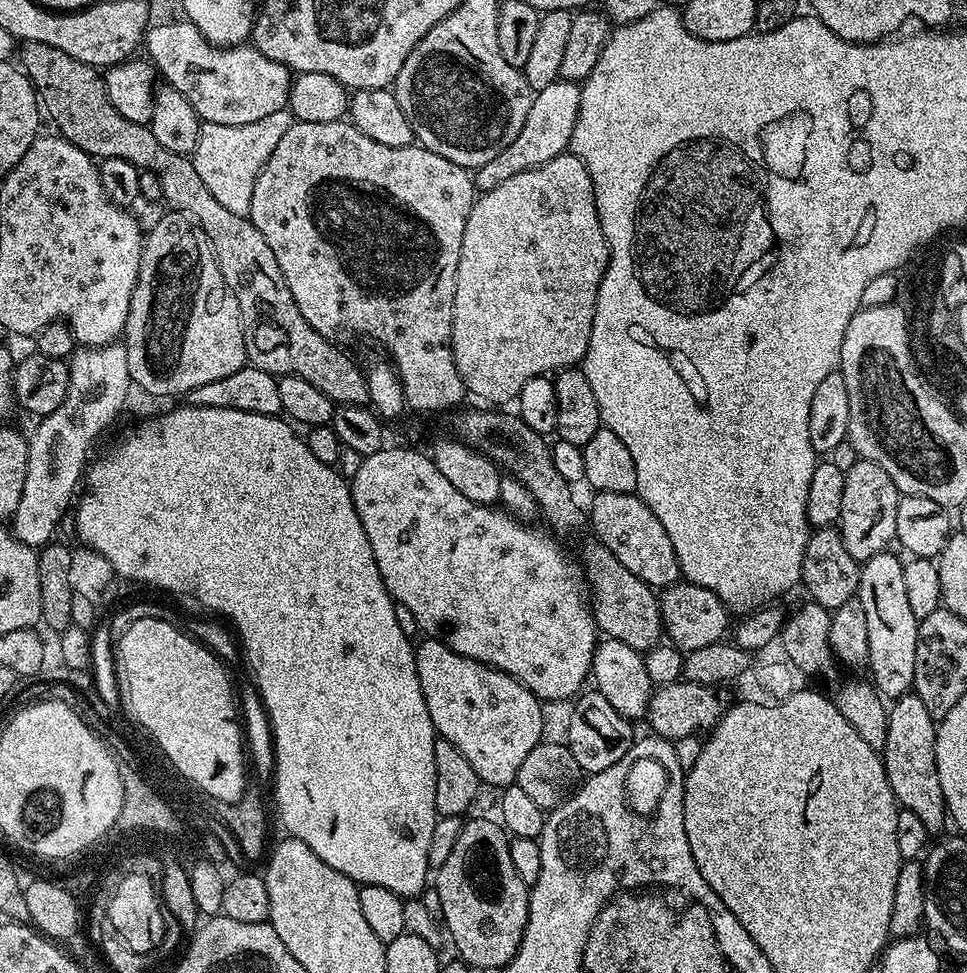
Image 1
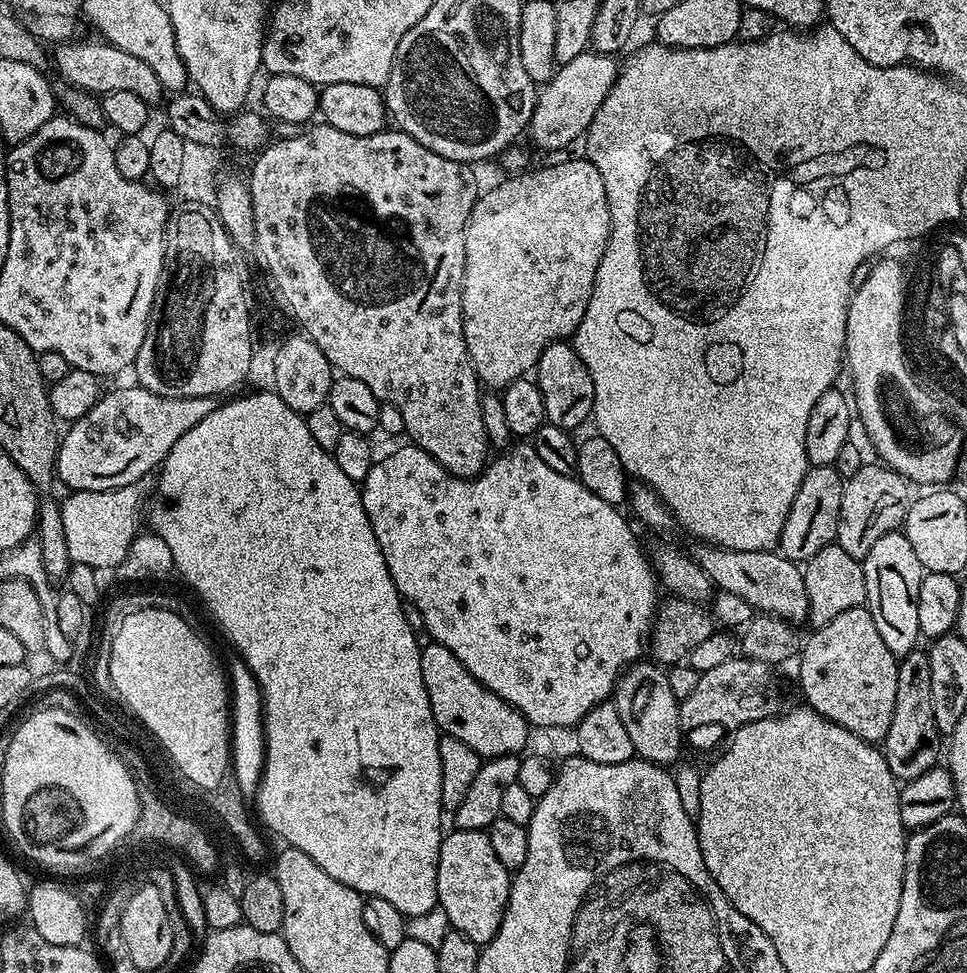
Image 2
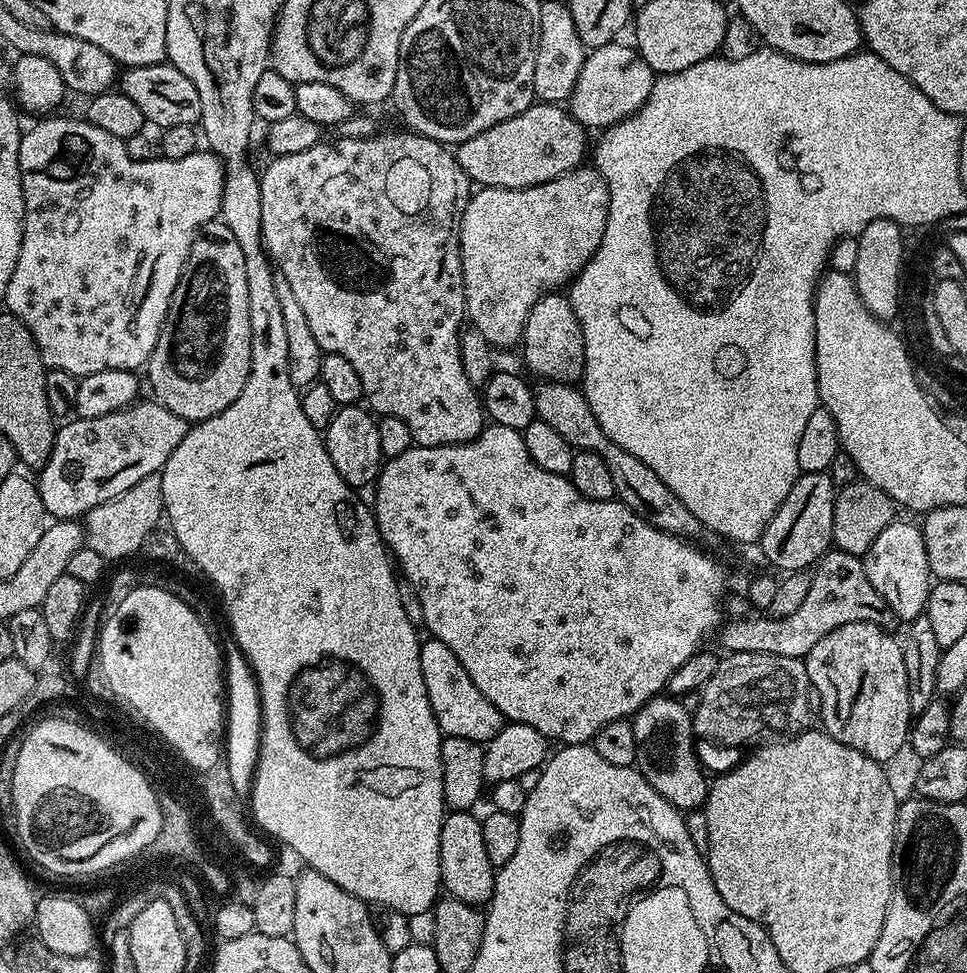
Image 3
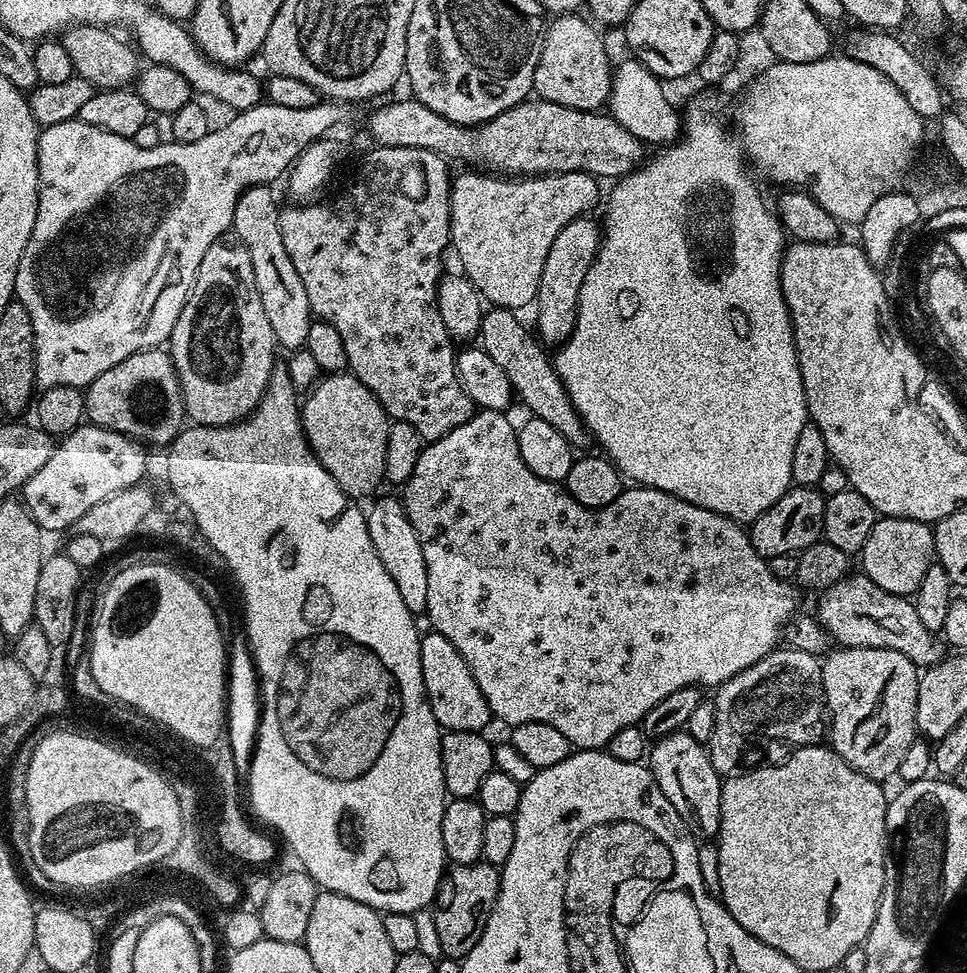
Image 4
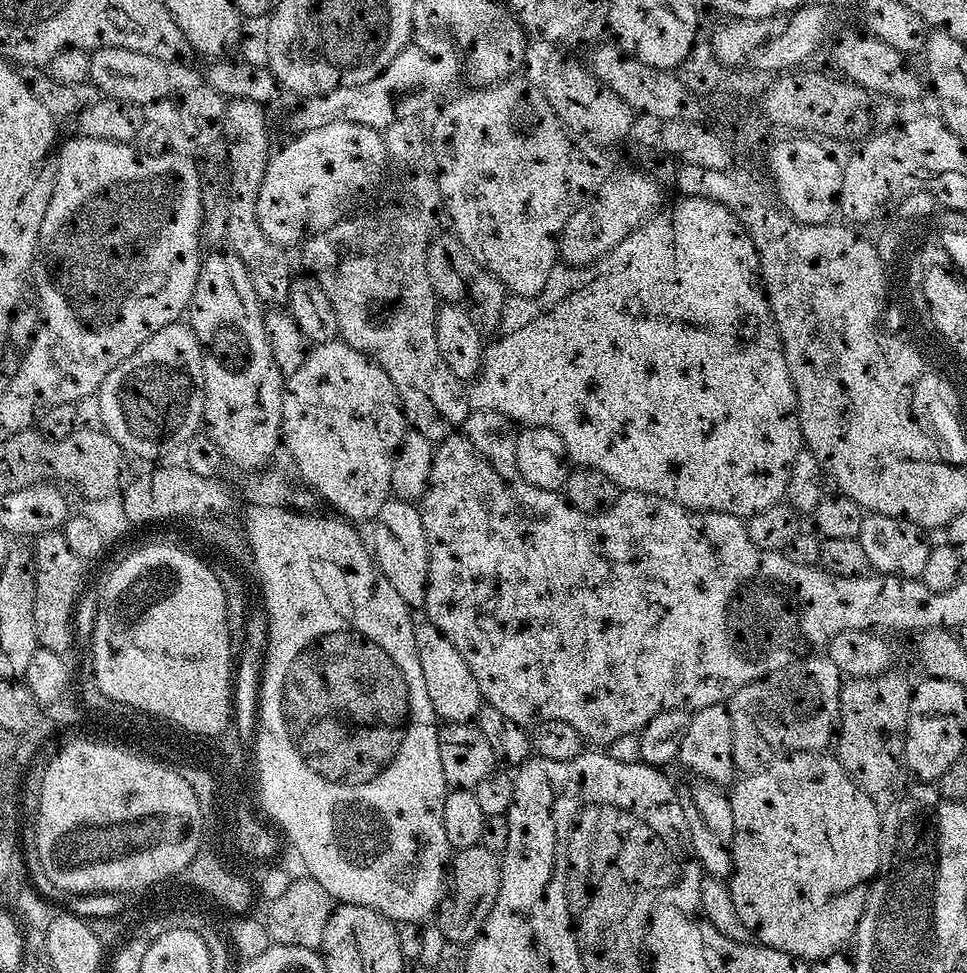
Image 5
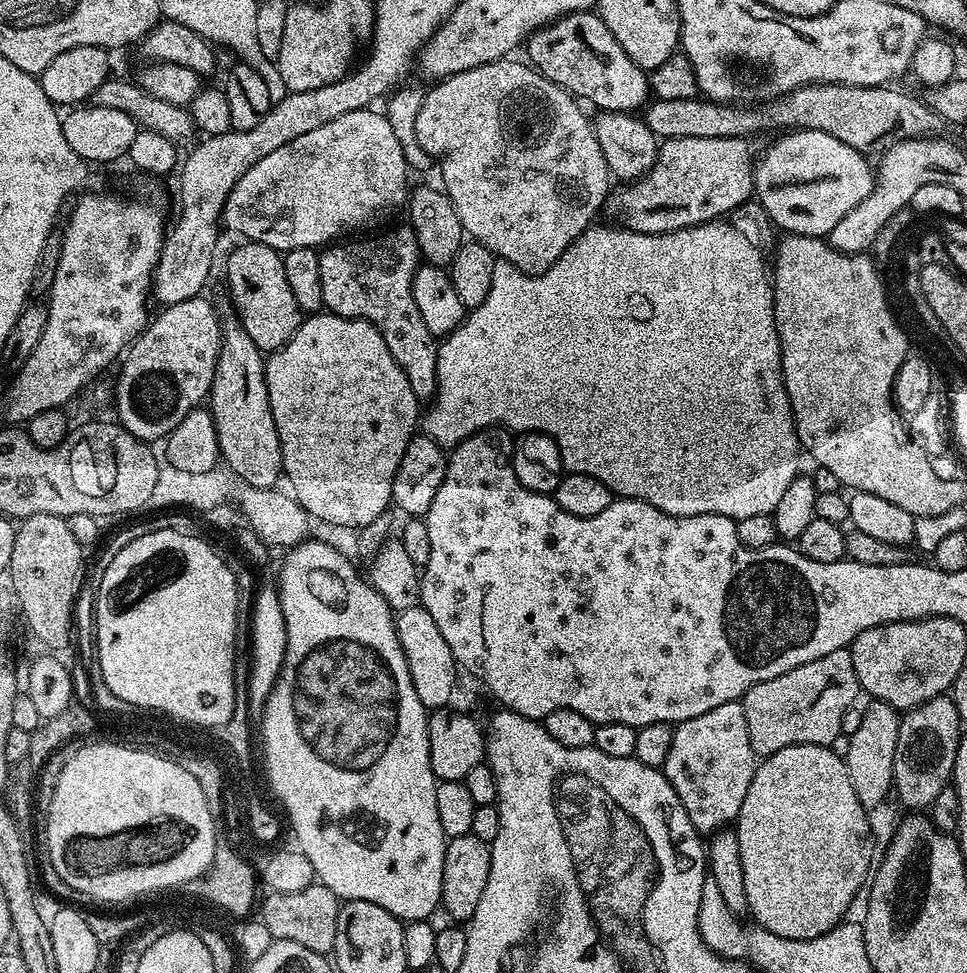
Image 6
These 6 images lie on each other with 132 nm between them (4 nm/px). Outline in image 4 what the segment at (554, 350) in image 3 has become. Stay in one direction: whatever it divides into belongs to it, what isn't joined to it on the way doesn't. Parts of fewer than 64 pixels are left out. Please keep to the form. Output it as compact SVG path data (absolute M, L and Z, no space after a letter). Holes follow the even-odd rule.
M582 215L574 222L562 226L562 230L558 230L558 238L554 238L554 242L550 245L550 254L546 254L546 263L542 265L542 278L534 301L534 309L536 308L536 328L534 324L534 332L540 343L545 346L565 344L576 328L576 315L580 305L582 282L586 282L586 274L590 270L592 263L596 261L596 255L600 249L600 241L602 239L601 225L597 221L595 224L594 221L588 219L592 218Z

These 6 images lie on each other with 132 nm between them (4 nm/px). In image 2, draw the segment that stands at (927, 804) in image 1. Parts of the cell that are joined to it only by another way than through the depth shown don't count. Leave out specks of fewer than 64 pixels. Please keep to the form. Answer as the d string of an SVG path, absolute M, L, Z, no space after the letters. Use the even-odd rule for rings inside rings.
M927 651L907 652L899 661L899 666L898 694L894 694L894 718L890 718L890 730L886 730L882 751L897 781L907 782L937 767L939 760L936 759L942 756L942 735L935 725Z

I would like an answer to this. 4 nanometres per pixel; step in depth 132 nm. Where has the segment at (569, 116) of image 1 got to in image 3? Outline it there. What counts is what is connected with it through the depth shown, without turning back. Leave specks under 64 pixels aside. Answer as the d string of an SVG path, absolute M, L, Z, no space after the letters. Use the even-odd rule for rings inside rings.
M621 42L591 49L585 55L578 82L570 97L572 116L585 130L603 130L633 116L644 103L652 89L654 73L635 47L628 48Z

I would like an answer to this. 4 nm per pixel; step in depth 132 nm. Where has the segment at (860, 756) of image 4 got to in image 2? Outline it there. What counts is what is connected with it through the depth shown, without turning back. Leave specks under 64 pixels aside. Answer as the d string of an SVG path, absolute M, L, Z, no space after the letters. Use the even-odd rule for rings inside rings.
M867 607L851 608L850 610L842 610L842 614L838 614L838 618L830 618L830 622L826 622L826 626L815 629L811 633L813 636L809 640L803 641L802 647L798 653L798 661L800 660L800 688L804 691L807 707L813 708L818 714L822 714L830 722L834 722L838 726L842 726L846 730L850 730L850 734L858 734L858 738L869 742L883 742L886 738L886 730L890 730L890 718L894 718L894 694L898 694L898 670L900 669L898 657L890 650L890 646L886 646L886 642L882 642L882 634L878 634L878 626L874 626L874 618L868 612Z

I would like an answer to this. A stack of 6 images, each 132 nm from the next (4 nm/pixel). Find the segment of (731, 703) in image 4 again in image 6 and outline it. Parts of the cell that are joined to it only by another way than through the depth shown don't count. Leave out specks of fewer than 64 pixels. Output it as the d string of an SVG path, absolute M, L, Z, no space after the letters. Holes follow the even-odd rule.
M839 648L834 654L814 658L814 662L794 666L794 670L778 674L778 678L758 682L742 698L750 746L757 757L763 758L786 746L835 745L835 740L842 736L842 716L857 703L856 695L861 692L848 648Z

